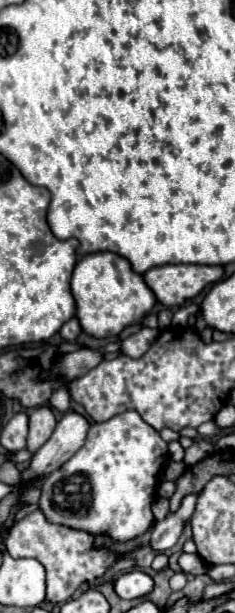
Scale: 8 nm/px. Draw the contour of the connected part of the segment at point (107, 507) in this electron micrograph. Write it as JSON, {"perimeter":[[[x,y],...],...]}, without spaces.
{"perimeter":[[[124,411],[104,423],[92,423],[80,451],[72,459],[68,459],[60,469],[46,475],[38,509],[46,515],[46,521],[50,523],[80,529],[94,537],[104,535],[114,543],[128,543],[144,535],[154,525],[152,501],[156,497],[160,469],[166,461],[168,443],[136,411]]]}

